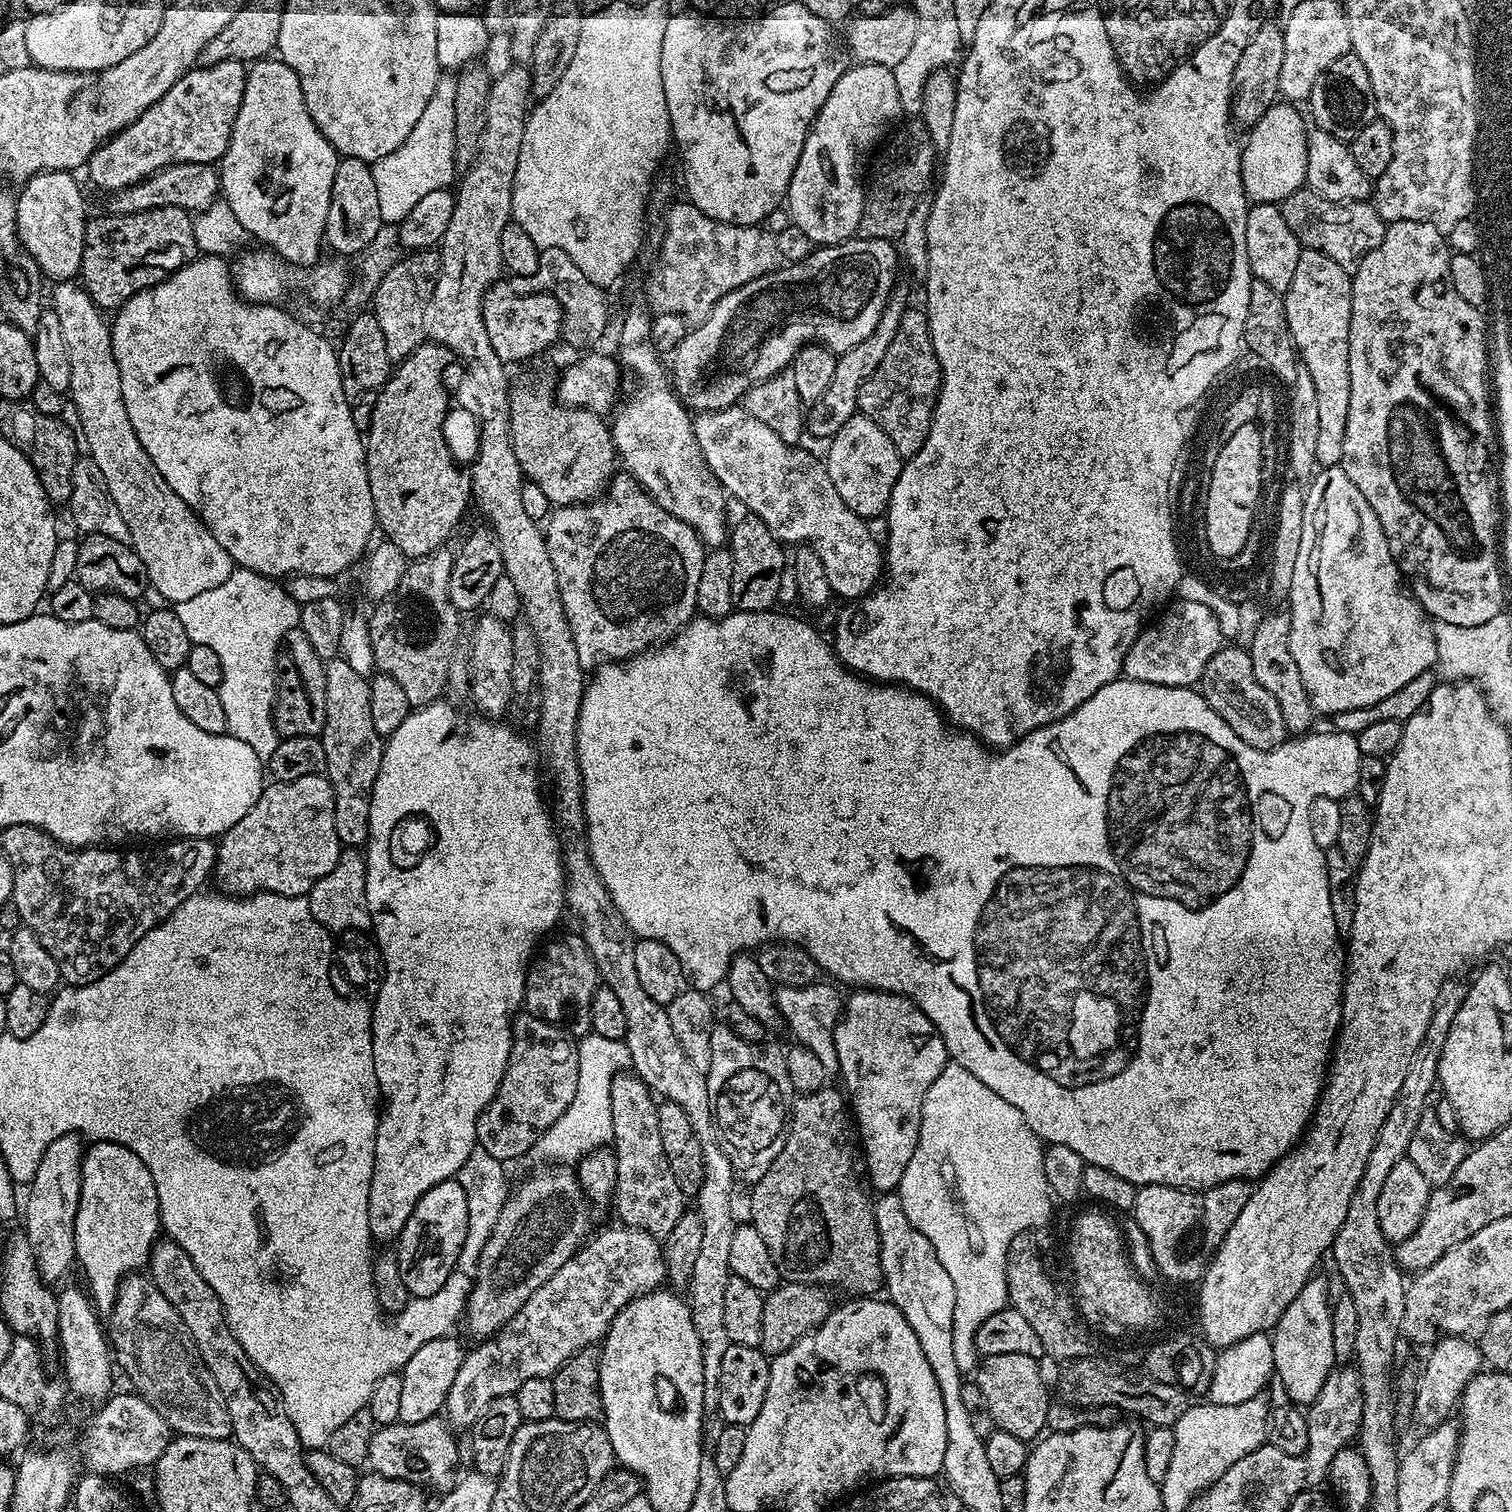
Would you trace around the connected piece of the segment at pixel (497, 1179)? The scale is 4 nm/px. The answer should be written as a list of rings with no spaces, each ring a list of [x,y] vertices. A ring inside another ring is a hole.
[[[477,1145],[454,1177],[465,1191],[467,1216],[465,1241],[462,1242],[462,1249],[458,1254],[456,1269],[472,1279],[475,1279],[478,1272],[478,1261],[482,1256],[482,1249],[494,1232],[502,1206],[508,1200],[510,1183],[508,1184],[505,1168],[507,1167],[503,1161],[494,1158],[492,1154],[487,1153],[484,1147]]]

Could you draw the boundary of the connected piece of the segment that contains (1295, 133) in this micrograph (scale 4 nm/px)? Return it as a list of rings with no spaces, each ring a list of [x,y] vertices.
[[[1290,102],[1273,104],[1247,135],[1249,138],[1241,151],[1240,169],[1244,192],[1251,203],[1283,203],[1307,181],[1308,126],[1306,128],[1301,114],[1295,108]]]

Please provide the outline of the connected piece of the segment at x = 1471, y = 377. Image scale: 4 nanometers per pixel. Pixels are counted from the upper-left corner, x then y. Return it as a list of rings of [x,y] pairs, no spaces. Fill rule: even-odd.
[[[1393,220],[1384,229],[1384,237],[1382,242],[1378,242],[1378,246],[1374,246],[1374,250],[1370,250],[1370,254],[1366,254],[1366,258],[1362,258],[1362,262],[1358,266],[1358,270],[1351,273],[1352,278],[1352,309],[1350,310],[1350,414],[1346,416],[1346,443],[1342,446],[1342,458],[1339,467],[1343,468],[1346,478],[1350,478],[1350,482],[1354,482],[1354,486],[1358,486],[1358,490],[1362,490],[1362,498],[1366,498],[1366,502],[1370,502],[1370,510],[1374,510],[1374,514],[1378,514],[1378,522],[1382,526],[1382,530],[1386,534],[1386,542],[1390,546],[1390,554],[1394,558],[1394,562],[1400,568],[1401,577],[1406,581],[1407,587],[1410,589],[1411,595],[1415,596],[1421,608],[1428,613],[1433,621],[1441,620],[1442,622],[1454,623],[1457,626],[1481,626],[1481,624],[1490,621],[1493,612],[1497,612],[1503,600],[1506,598],[1504,586],[1506,586],[1505,577],[1502,575],[1502,560],[1498,555],[1498,516],[1496,520],[1496,506],[1498,510],[1498,484],[1494,479],[1492,481],[1492,446],[1494,450],[1494,416],[1490,411],[1490,384],[1484,378],[1484,370],[1488,368],[1488,357],[1486,351],[1485,317],[1480,317],[1481,309],[1469,302],[1464,302],[1461,295],[1454,290],[1454,283],[1451,282],[1450,264],[1453,253],[1449,249],[1449,244],[1445,233],[1438,230],[1438,226],[1434,226],[1430,222],[1410,222],[1409,220]]]

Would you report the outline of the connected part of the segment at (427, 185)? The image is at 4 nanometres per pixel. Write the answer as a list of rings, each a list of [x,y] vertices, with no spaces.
[[[441,75],[434,86],[434,94],[430,94],[430,102],[426,102],[426,110],[422,110],[422,118],[418,118],[414,130],[410,130],[410,138],[406,138],[394,154],[386,154],[386,158],[372,164],[374,186],[378,186],[378,210],[382,210],[385,225],[399,225],[406,214],[422,202],[425,194],[448,188],[451,180],[457,179],[454,154],[455,86],[455,75]]]

